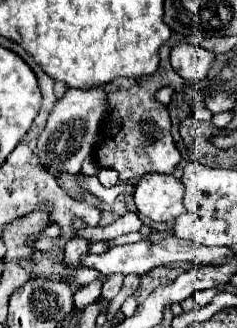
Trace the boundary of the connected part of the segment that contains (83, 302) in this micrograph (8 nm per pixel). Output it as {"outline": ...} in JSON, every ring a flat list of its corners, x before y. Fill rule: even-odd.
{"outline":[[93,281,93,283,85,285,83,289,77,289,75,291,75,307,79,311,83,311,87,305,95,303,99,299,99,295,101,295,101,285,103,285,101,281]]}

